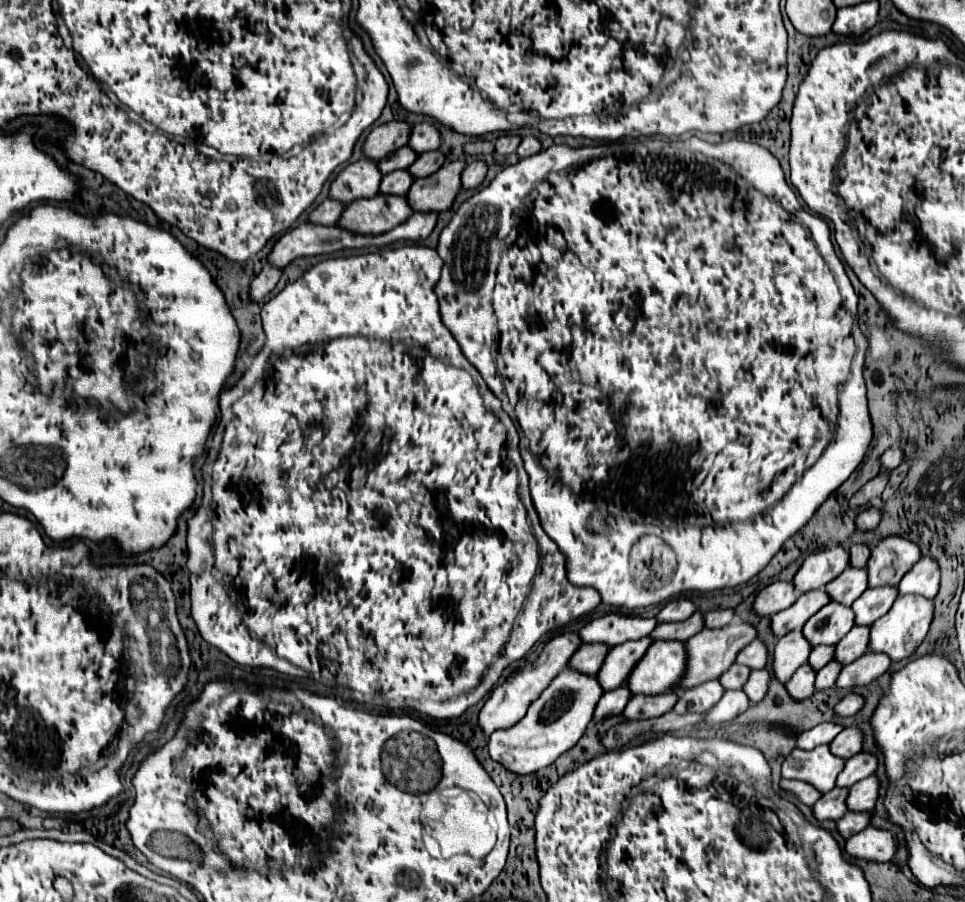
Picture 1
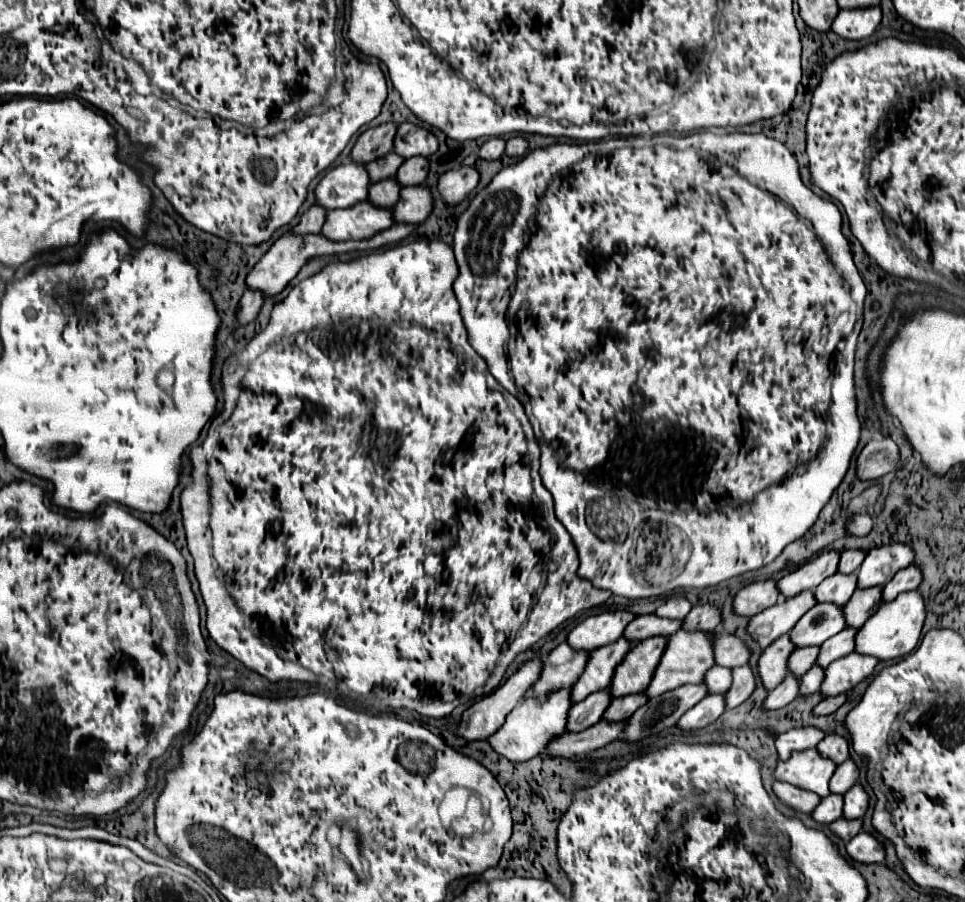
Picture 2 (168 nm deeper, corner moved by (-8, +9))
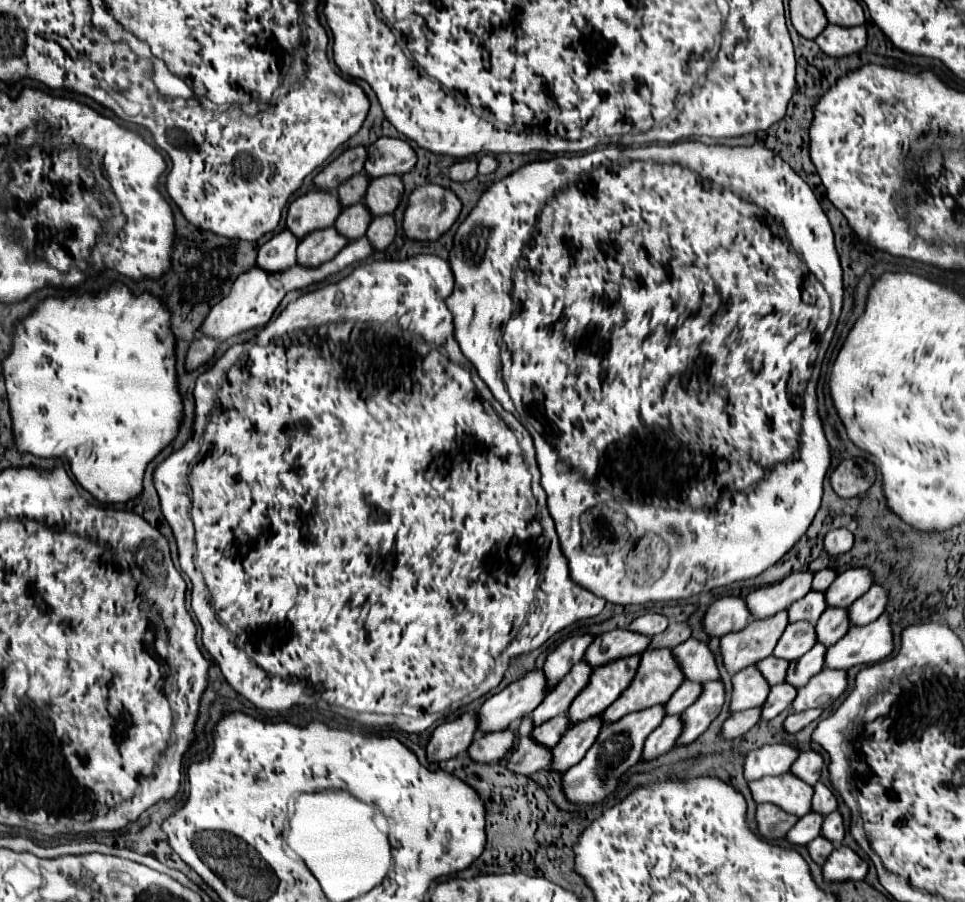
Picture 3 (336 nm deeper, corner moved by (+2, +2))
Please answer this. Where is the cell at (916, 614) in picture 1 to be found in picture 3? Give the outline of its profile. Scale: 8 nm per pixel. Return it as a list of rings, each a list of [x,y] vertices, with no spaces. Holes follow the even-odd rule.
[[[887,615],[867,627],[851,627],[845,637],[831,645],[825,653],[825,667],[829,669],[851,669],[855,665],[871,665],[893,651],[893,635]]]

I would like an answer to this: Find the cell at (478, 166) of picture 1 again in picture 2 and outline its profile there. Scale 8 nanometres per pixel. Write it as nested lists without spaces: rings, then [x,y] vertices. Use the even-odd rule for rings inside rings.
[[[461,166],[445,172],[437,182],[437,190],[447,204],[459,204],[479,184],[479,178],[475,166]]]

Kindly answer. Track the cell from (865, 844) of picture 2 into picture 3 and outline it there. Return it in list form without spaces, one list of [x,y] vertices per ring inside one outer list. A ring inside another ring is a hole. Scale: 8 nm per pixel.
[[[837,847],[825,861],[823,879],[829,883],[861,881],[867,875],[867,863],[849,847]]]

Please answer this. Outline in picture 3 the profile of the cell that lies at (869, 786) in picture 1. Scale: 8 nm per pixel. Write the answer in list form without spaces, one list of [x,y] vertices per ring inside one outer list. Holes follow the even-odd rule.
[[[833,811],[831,815],[827,815],[823,819],[823,825],[821,825],[821,835],[831,841],[833,845],[841,845],[843,841],[843,835],[845,835],[845,829],[843,829],[843,819],[839,815],[839,811]]]

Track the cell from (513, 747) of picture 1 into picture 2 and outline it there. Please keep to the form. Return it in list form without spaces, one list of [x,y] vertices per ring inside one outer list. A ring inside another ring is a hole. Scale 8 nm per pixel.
[[[571,686],[561,688],[561,690],[553,690],[547,694],[545,702],[539,702],[535,696],[523,700],[505,720],[505,724],[493,734],[489,736],[489,742],[493,746],[493,750],[497,750],[499,754],[503,754],[507,760],[511,762],[527,762],[533,760],[535,756],[543,754],[545,748],[549,748],[549,744],[567,734],[567,720],[569,720],[569,710],[573,708],[573,698],[571,698]]]

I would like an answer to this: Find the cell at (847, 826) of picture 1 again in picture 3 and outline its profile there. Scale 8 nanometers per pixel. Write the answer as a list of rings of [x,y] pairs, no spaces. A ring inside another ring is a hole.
[[[817,837],[817,839],[813,839],[813,841],[807,845],[807,851],[809,851],[811,859],[813,859],[817,865],[823,865],[825,859],[829,857],[829,853],[833,851],[833,843],[827,843],[827,839]]]

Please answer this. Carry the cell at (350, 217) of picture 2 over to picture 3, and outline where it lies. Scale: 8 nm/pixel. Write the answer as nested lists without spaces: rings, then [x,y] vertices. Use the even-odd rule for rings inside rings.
[[[333,227],[313,231],[311,235],[305,235],[305,239],[299,241],[297,263],[303,267],[319,267],[325,261],[331,261],[331,257],[335,257],[345,245],[347,239],[337,235]]]

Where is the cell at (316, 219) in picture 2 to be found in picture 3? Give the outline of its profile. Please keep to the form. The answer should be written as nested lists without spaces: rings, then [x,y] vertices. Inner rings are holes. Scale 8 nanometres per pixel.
[[[281,231],[273,235],[271,241],[259,247],[255,265],[267,273],[279,273],[291,269],[297,263],[295,261],[297,243],[299,241],[289,231]]]

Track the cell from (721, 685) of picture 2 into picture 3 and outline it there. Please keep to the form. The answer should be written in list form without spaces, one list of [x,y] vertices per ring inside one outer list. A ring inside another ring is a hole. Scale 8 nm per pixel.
[[[683,681],[679,685],[679,689],[663,705],[665,715],[679,715],[679,711],[683,711],[683,707],[689,707],[691,703],[695,703],[695,695],[699,695],[699,691],[701,691],[701,683]]]

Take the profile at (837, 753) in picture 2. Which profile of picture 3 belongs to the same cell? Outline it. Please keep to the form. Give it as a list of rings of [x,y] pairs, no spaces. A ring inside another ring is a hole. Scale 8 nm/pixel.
[[[815,751],[799,753],[797,761],[791,765],[791,773],[795,777],[799,777],[801,781],[805,781],[807,785],[811,785],[811,787],[819,781],[821,769],[823,769],[823,757]]]

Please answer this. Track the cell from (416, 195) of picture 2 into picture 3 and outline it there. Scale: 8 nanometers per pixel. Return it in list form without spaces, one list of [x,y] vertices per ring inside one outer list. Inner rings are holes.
[[[383,215],[383,219],[373,219],[367,227],[365,237],[369,239],[373,251],[383,251],[395,239],[397,227],[393,215]]]

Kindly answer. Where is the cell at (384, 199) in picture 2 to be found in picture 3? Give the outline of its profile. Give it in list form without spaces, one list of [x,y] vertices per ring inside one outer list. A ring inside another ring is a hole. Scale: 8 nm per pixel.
[[[361,203],[355,207],[347,207],[341,211],[341,215],[335,221],[335,229],[339,235],[343,235],[347,241],[361,239],[371,223],[371,213]]]

